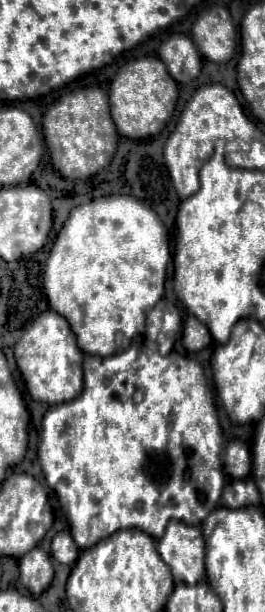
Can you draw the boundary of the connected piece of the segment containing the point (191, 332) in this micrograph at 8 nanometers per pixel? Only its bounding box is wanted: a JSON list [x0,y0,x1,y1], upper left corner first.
[182,317,212,353]

